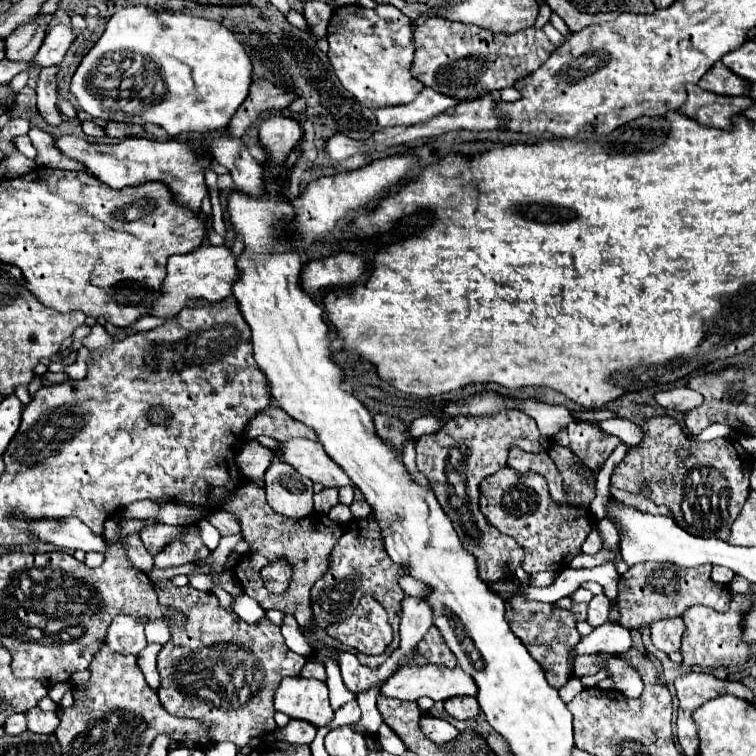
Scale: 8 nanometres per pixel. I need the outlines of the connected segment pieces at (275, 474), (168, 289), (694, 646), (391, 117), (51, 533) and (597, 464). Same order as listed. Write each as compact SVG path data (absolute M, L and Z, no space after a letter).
M274 462L264 474L268 504L288 518L304 518L314 512L312 480L300 476L292 466Z
M202 244L196 250L180 256L168 258L168 274L162 282L160 298L156 300L156 306L150 310L150 316L160 316L160 318L176 318L180 310L190 306L194 300L204 300L204 302L220 302L228 294L232 294L232 284L236 278L236 266L234 266L234 256L226 246L212 246L212 244Z
M752 590L746 594L732 594L730 592L730 610L724 614L718 614L704 606L692 606L682 616L686 630L682 634L682 666L692 668L716 668L716 666L734 666L740 662L746 662L750 658L750 642L744 642L742 630L740 630L740 614L752 606Z
M424 88L424 90L420 90L418 98L412 100L412 104L380 108L374 114L376 114L378 126L386 128L386 126L424 122L428 118L434 118L434 116L442 114L444 110L448 110L456 104L458 104L458 100L454 100L450 96L444 96L444 94L436 94L432 88Z
M40 518L40 522L28 522L28 530L36 534L42 542L54 544L62 550L98 550L104 552L106 544L98 534L92 534L92 530L80 522L78 518Z
M570 422L570 450L592 470L600 470L612 450L622 442L618 436L606 434L598 424L588 422Z

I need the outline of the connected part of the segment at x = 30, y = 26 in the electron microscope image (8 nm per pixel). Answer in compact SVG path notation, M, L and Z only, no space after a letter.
M34 16L28 22L20 24L6 38L6 58L28 62L42 46L48 26L50 26L50 16Z

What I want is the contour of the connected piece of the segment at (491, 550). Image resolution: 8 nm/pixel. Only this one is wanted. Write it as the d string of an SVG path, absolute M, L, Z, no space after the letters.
M502 410L498 414L476 416L476 418L458 416L450 420L440 430L440 434L422 436L416 440L418 470L428 476L440 506L444 506L444 512L448 514L452 526L456 526L460 534L464 550L474 554L478 564L478 574L488 584L514 578L516 568L522 566L524 560L524 550L520 548L520 544L514 538L496 532L496 528L486 522L484 514L478 508L480 482L486 476L506 466L508 450L512 446L520 446L530 454L538 454L550 448L550 440L542 436L540 444L540 430L536 422L518 410Z

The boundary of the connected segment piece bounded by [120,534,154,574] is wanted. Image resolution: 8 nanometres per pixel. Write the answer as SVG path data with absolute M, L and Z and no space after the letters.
M128 534L120 540L126 548L126 556L132 562L132 566L136 566L138 570L142 570L144 574L150 574L150 568L154 566L154 558L152 554L144 548L144 544L140 542L138 534Z

